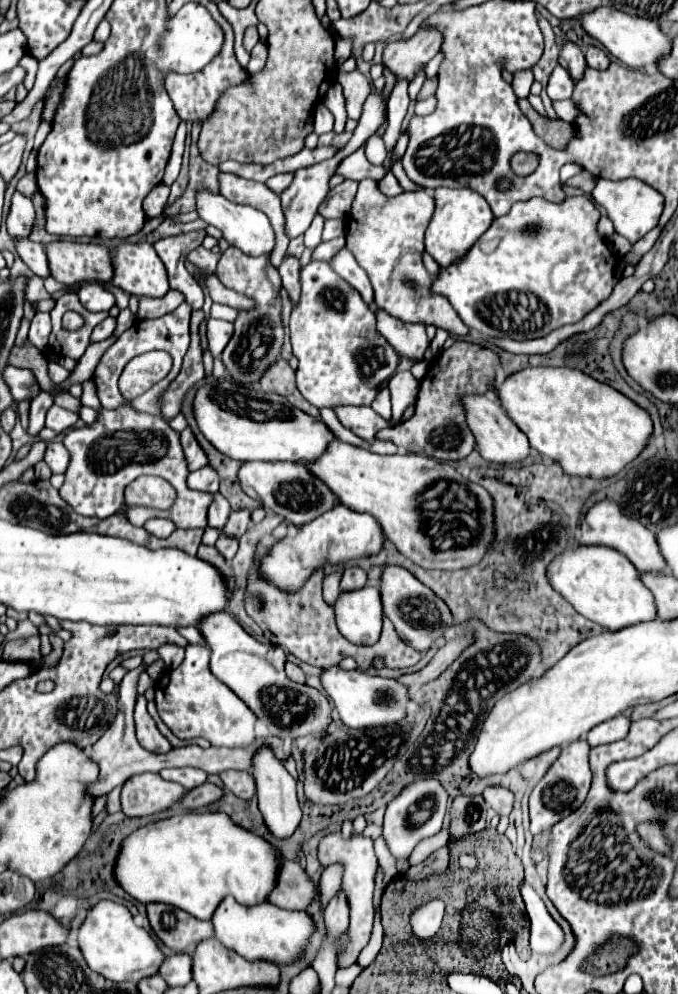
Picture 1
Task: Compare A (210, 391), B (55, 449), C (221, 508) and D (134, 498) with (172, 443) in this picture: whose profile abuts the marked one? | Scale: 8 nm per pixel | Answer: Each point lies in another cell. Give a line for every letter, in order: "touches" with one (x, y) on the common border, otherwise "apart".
A: apart
B: touches (68, 452)
C: touches (208, 509)
D: touches (150, 507)

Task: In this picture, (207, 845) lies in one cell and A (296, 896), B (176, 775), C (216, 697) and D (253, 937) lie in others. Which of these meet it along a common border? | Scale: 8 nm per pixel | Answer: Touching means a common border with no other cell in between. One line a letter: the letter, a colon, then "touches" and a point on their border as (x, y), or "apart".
A: touches (275, 878)
B: apart
C: apart
D: touches (237, 901)

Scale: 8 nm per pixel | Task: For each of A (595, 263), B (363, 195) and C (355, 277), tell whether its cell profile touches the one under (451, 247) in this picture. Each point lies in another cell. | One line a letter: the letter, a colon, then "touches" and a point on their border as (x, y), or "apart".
A: touches (470, 247)
B: touches (429, 220)
C: apart

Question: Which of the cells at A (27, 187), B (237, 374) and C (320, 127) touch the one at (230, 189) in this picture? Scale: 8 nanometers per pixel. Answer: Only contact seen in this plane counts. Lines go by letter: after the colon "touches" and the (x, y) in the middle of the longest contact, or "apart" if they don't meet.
A: apart
B: touches (271, 263)
C: apart

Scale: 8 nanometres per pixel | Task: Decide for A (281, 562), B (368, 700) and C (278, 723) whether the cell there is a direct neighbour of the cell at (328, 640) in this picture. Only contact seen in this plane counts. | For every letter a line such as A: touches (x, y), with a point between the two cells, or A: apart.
A: touches (278, 585)
B: touches (330, 665)
C: touches (278, 646)

